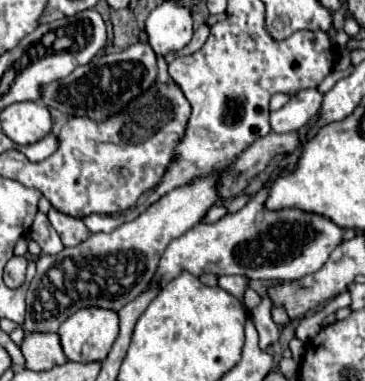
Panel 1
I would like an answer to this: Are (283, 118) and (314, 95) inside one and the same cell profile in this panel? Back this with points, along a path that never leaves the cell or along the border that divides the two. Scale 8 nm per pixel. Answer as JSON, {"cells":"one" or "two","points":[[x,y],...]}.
{"cells":"one","points":[[289,113],[308,101]]}

